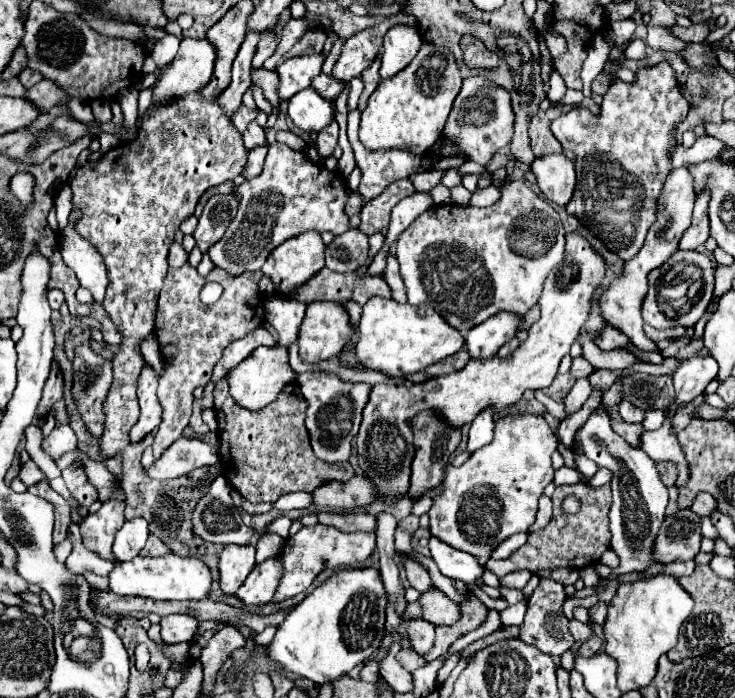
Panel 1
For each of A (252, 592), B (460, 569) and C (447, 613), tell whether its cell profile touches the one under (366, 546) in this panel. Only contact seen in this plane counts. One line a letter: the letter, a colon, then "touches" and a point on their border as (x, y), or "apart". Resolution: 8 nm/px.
A: touches (279, 578)
B: apart
C: apart

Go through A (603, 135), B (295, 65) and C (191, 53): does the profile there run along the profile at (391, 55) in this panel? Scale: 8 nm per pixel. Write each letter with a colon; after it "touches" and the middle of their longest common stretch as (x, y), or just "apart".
A: apart
B: apart
C: apart

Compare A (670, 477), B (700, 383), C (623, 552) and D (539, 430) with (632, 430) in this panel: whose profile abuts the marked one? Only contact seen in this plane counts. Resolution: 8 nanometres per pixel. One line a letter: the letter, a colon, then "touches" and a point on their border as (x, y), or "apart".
A: apart
B: apart
C: touches (617, 433)
D: apart

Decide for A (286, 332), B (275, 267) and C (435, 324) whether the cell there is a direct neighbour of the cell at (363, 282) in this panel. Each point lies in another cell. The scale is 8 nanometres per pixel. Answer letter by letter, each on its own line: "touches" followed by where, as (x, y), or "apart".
A: touches (298, 300)
B: touches (307, 280)
C: touches (376, 296)

